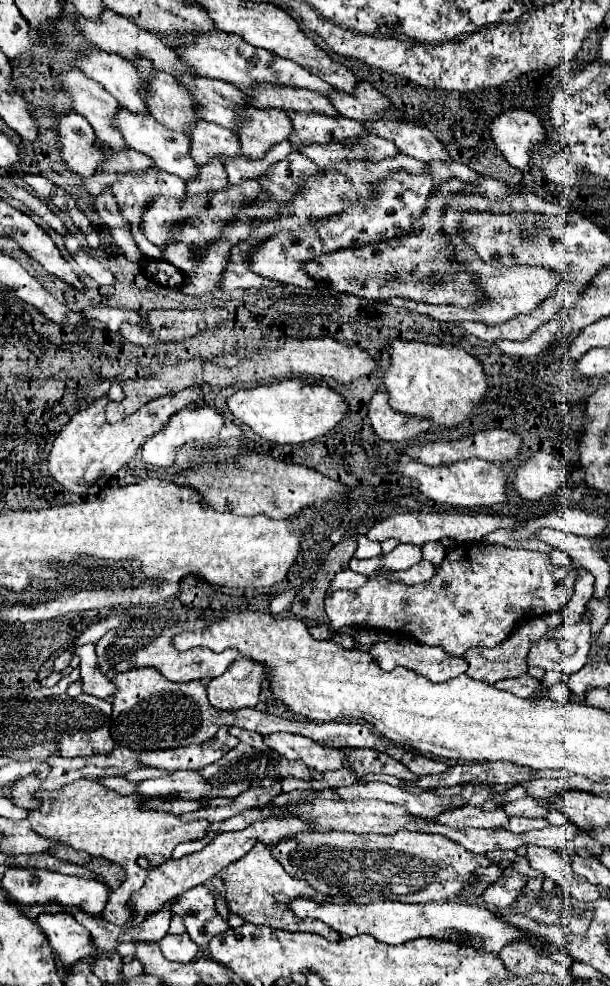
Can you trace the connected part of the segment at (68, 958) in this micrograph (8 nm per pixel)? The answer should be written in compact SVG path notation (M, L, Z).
M68 912L38 916L40 930L48 936L50 946L60 954L64 964L74 964L86 956L96 956L98 948L92 946L90 932L76 922Z

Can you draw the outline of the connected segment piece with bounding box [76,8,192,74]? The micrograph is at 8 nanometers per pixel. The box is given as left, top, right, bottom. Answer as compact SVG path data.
M108 8L100 16L102 18L98 18L98 20L76 16L76 30L82 32L82 36L86 36L88 42L92 42L98 48L104 48L108 52L116 52L122 58L132 58L134 60L134 56L148 56L152 62L156 62L156 70L164 70L168 74L170 72L192 72L180 60L176 60L176 54L170 48L166 48L166 44L162 40L158 40L150 32L142 30L140 26L136 28L136 24L132 24L132 20L128 20L126 16L120 16L120 14L116 14L114 10L108 10Z

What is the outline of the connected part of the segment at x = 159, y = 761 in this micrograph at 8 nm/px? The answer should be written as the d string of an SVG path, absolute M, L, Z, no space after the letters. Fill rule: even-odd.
M222 726L216 736L204 744L168 748L168 750L148 750L138 754L138 762L148 768L160 770L200 770L216 760L220 760L228 750L232 750L240 740L228 732L230 726Z

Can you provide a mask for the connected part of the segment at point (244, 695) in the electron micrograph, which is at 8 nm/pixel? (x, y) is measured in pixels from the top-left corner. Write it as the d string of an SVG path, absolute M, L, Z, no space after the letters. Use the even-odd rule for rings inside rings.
M240 658L224 676L208 682L208 700L218 710L252 708L258 704L266 668L260 662Z

